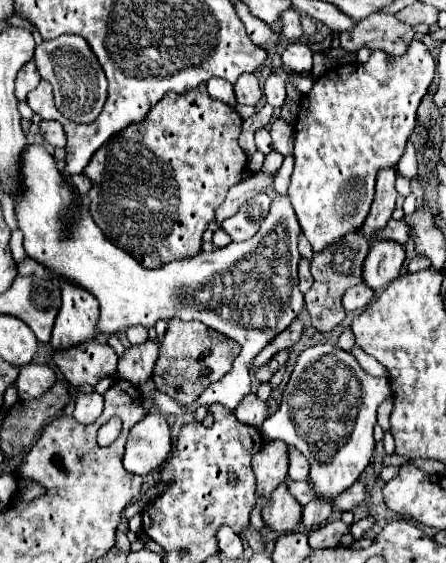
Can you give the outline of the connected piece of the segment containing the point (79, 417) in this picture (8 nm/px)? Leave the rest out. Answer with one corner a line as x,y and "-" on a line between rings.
96,391
92,393
80,393
76,399
76,409
74,409
74,419
82,425
94,423
104,409
104,397

